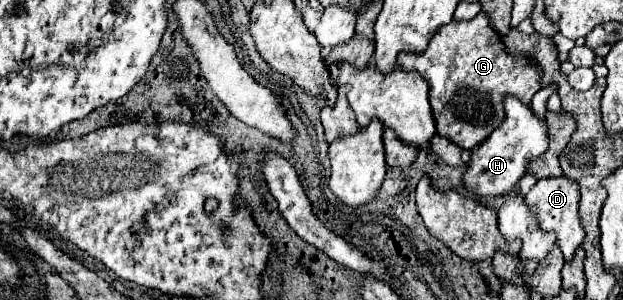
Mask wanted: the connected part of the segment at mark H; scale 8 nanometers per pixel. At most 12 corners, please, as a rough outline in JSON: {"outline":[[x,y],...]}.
{"outline":[[516,97],[472,151],[464,185],[510,193],[548,145],[546,123]]}

